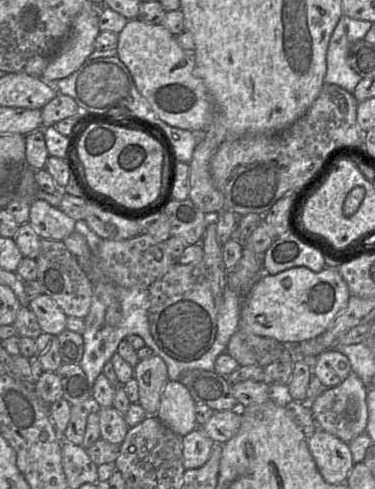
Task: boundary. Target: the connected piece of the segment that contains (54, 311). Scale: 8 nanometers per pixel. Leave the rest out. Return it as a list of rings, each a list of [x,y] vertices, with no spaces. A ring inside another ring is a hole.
[[[41,294],[32,298],[28,307],[34,312],[43,333],[58,336],[67,328],[66,314],[49,296]]]

